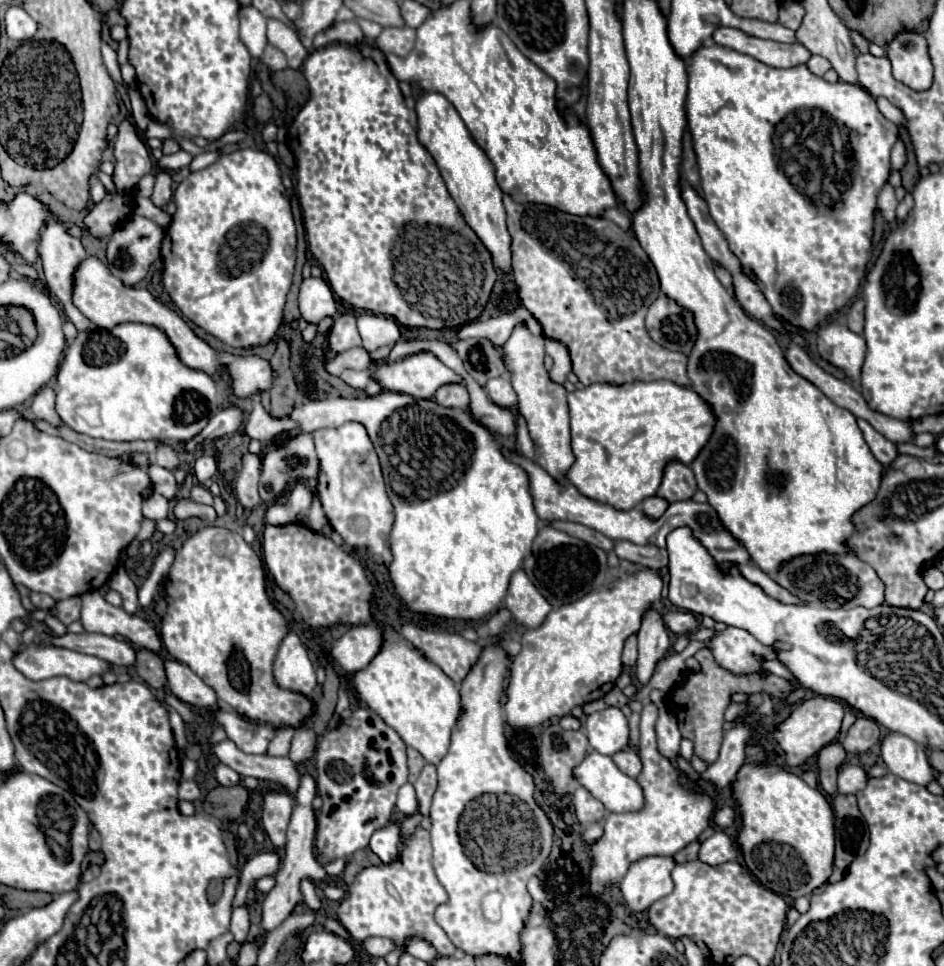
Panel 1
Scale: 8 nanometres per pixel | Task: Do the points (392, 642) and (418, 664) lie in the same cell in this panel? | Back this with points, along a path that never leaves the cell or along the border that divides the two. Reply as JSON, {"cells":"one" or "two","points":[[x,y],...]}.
{"cells":"one","points":[[406,651]]}

